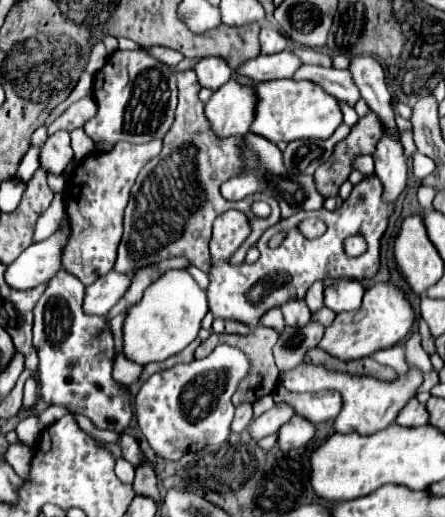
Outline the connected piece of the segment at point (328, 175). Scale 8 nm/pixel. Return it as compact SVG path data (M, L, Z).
M368 111L368 115L360 117L358 123L352 127L350 135L334 147L332 157L316 169L314 181L318 191L324 197L336 197L340 185L348 181L348 175L352 173L354 159L358 155L372 155L376 143L382 137L384 137L384 125L376 117L376 113Z

